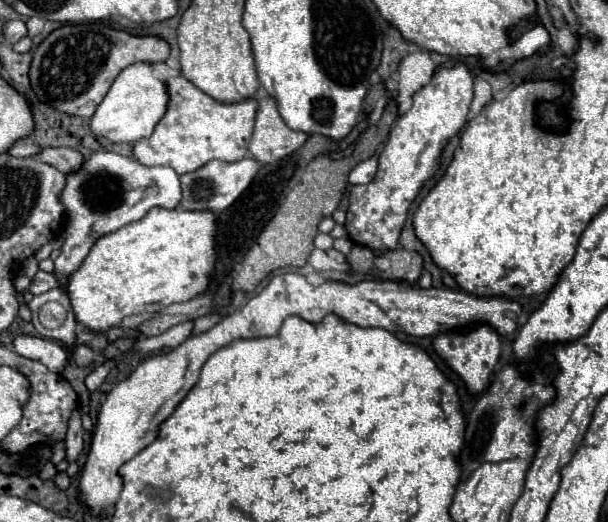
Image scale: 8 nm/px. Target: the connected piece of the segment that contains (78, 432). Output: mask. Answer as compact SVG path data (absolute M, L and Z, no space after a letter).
M75 408L73 414L71 414L71 418L69 418L69 428L67 428L67 460L69 460L69 462L77 460L81 448L83 448L81 412Z

